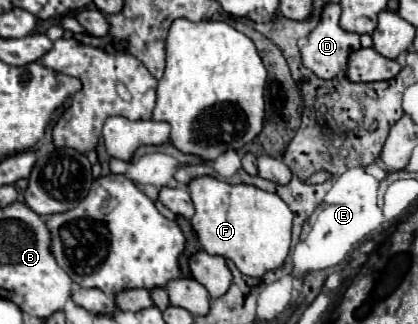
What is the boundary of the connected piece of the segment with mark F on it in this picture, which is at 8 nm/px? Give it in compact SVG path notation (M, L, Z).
M209 175L191 179L187 189L195 207L191 227L207 253L231 259L249 277L263 277L267 271L283 265L291 245L293 213L279 195L255 185L229 185Z

